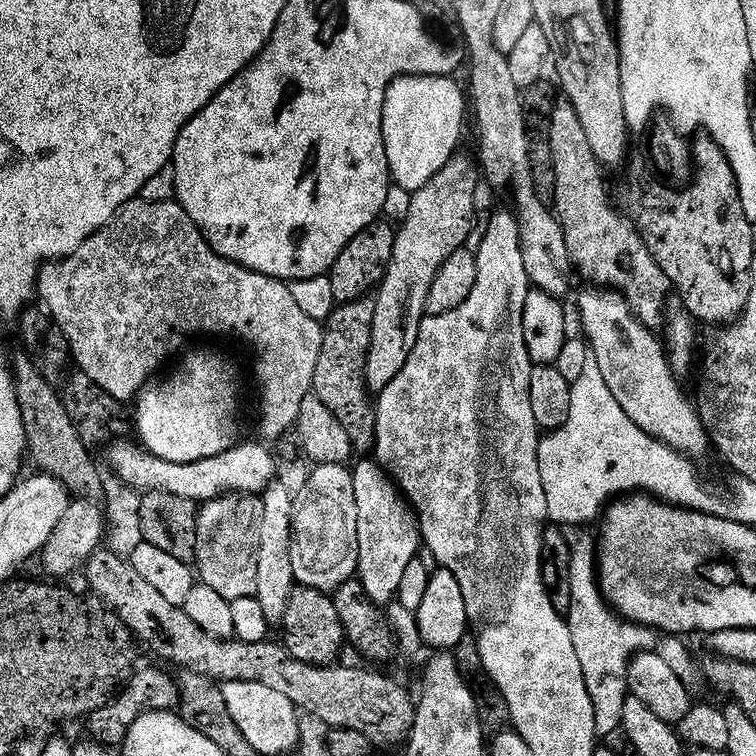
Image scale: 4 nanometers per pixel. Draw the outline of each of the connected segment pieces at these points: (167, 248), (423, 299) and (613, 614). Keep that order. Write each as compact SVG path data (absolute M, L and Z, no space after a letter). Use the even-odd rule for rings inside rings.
M141 198L133 200L108 227L93 234L73 256L51 261L41 267L38 273L38 296L41 301L44 299L42 304L48 315L56 319L58 326L66 334L70 356L75 367L94 382L98 382L98 386L102 386L106 394L110 394L118 401L135 401L140 393L149 387L150 381L157 375L155 372L175 354L176 348L183 346L187 336L233 336L234 339L241 340L242 343L252 347L252 352L256 355L256 384L260 387L260 432L265 436L261 436L265 441L273 442L272 440L286 435L287 432L289 435L295 429L298 410L302 410L302 402L313 395L314 370L318 370L318 354L322 354L324 324L309 318L295 304L291 287L285 281L275 280L261 272L243 268L242 265L230 262L217 254L208 245L207 236L200 231L200 227L192 221L190 214L186 214L186 210L175 199L150 202Z
M457 154L450 158L450 162L446 162L446 166L442 166L442 170L438 170L438 174L434 174L434 178L430 178L430 182L426 182L426 186L422 186L422 190L412 193L410 214L406 214L403 224L399 225L388 272L374 296L376 309L372 323L372 341L364 371L369 393L384 392L386 386L390 386L394 378L398 378L402 366L406 366L410 350L414 350L414 342L418 342L418 330L426 315L430 286L434 286L438 270L442 270L450 254L465 247L472 236L472 223L476 220L476 191L479 190L480 184L482 185L482 172L477 161L473 157L471 160L468 156Z
M565 525L565 547L572 551L570 562L570 610L566 613L570 638L574 638L574 650L582 665L586 678L586 690L594 702L594 722L597 737L604 738L611 732L619 733L622 722L622 706L630 694L628 686L628 666L633 656L655 649L658 636L653 629L645 628L624 619L615 611L600 591L598 560L595 553L578 551L580 544L588 538L588 530L583 525Z

